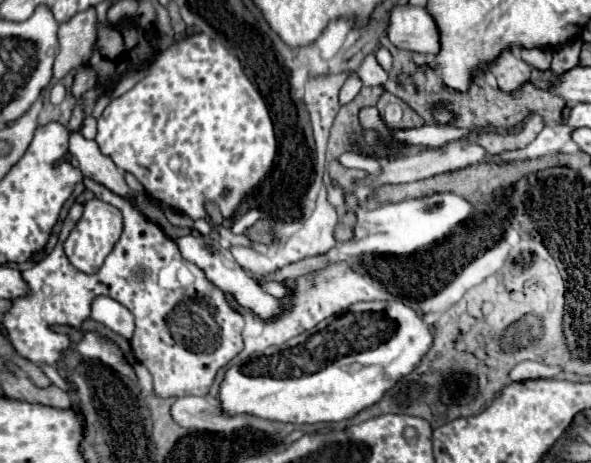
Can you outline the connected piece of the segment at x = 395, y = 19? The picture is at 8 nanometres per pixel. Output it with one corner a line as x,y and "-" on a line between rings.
394,6
388,14
386,34
396,48
420,54
438,52
438,28
426,8

